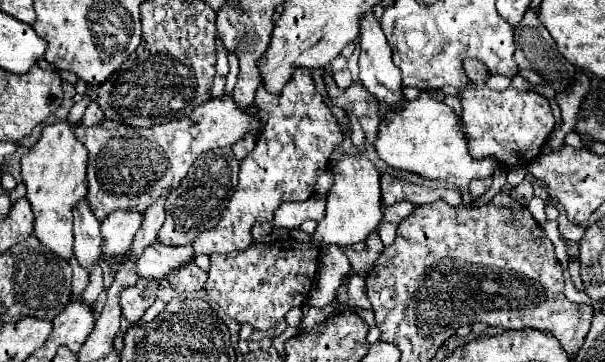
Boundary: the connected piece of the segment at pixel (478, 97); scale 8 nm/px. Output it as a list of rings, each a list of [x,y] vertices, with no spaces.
[[[467,58],[464,60],[464,69],[468,72],[470,80],[478,82],[476,88],[464,88],[464,92],[460,92],[460,100],[462,100],[462,124],[464,132],[468,132],[470,138],[470,152],[476,158],[484,158],[484,156],[496,156],[498,160],[502,160],[502,164],[508,162],[518,162],[518,166],[526,166],[530,160],[534,160],[534,156],[540,154],[544,142],[548,140],[548,136],[554,130],[554,116],[552,116],[552,108],[550,102],[534,92],[534,90],[490,90],[486,86],[486,68],[475,58]]]

